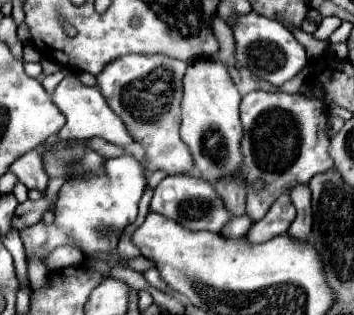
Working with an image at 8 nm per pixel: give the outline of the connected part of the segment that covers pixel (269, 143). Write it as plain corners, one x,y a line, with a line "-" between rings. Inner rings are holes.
249,92
241,100
243,122
243,154
247,164
247,180
265,180
261,192
247,192
247,216
257,222
271,208
273,200
287,188
297,184
309,184
315,174
323,174
333,168
327,152
329,138
325,132
327,106
323,100
305,98
301,94
285,92

